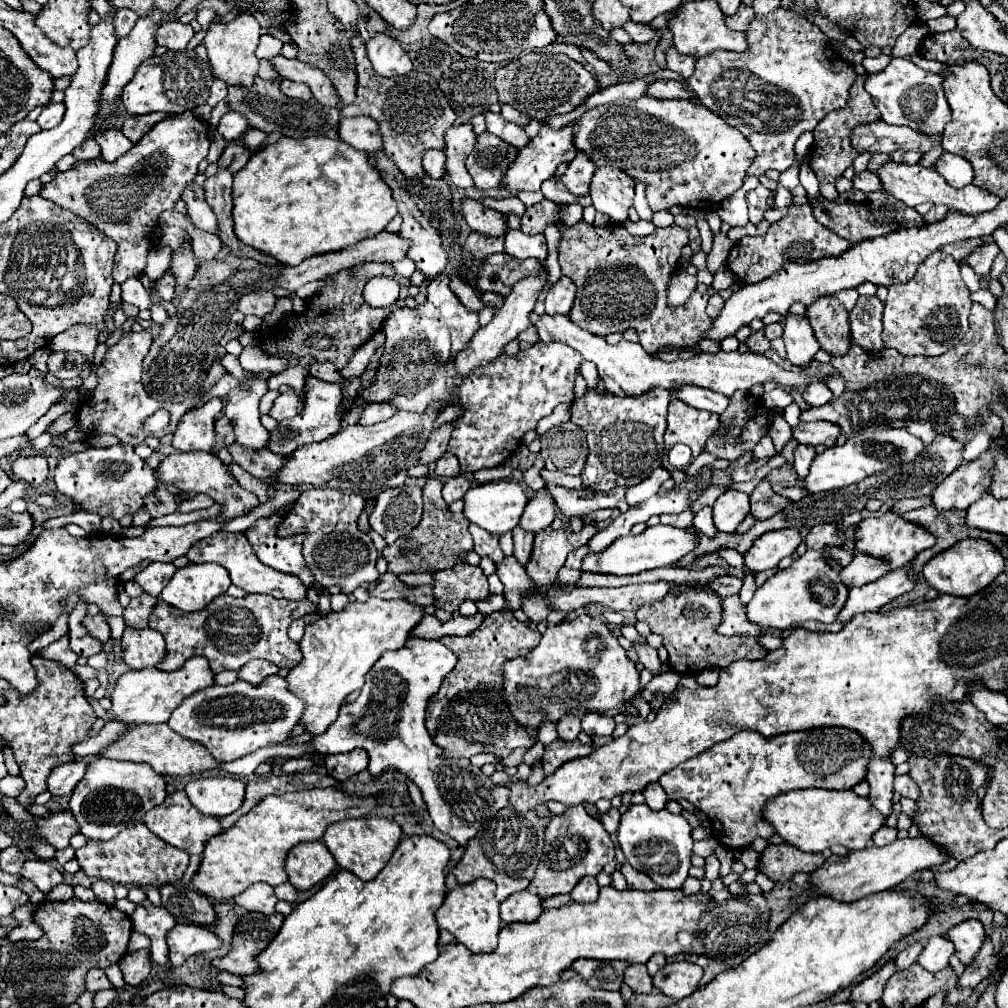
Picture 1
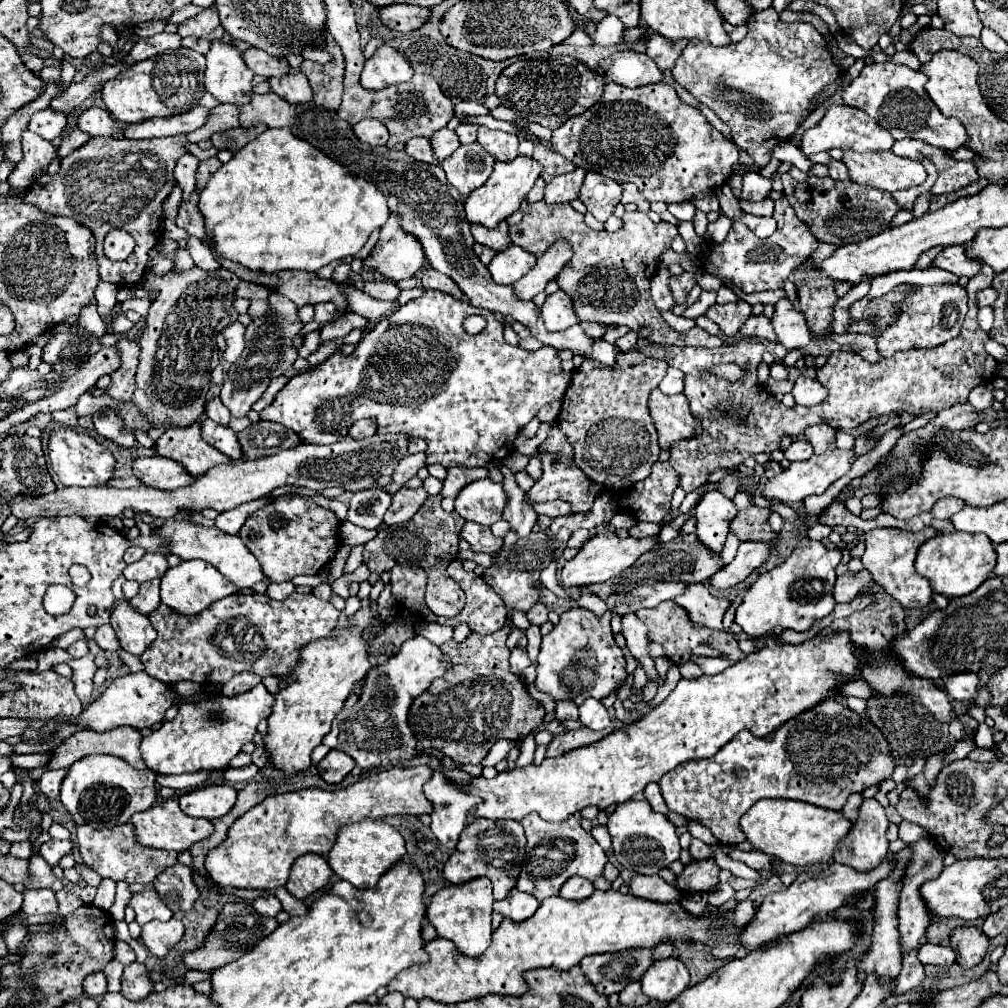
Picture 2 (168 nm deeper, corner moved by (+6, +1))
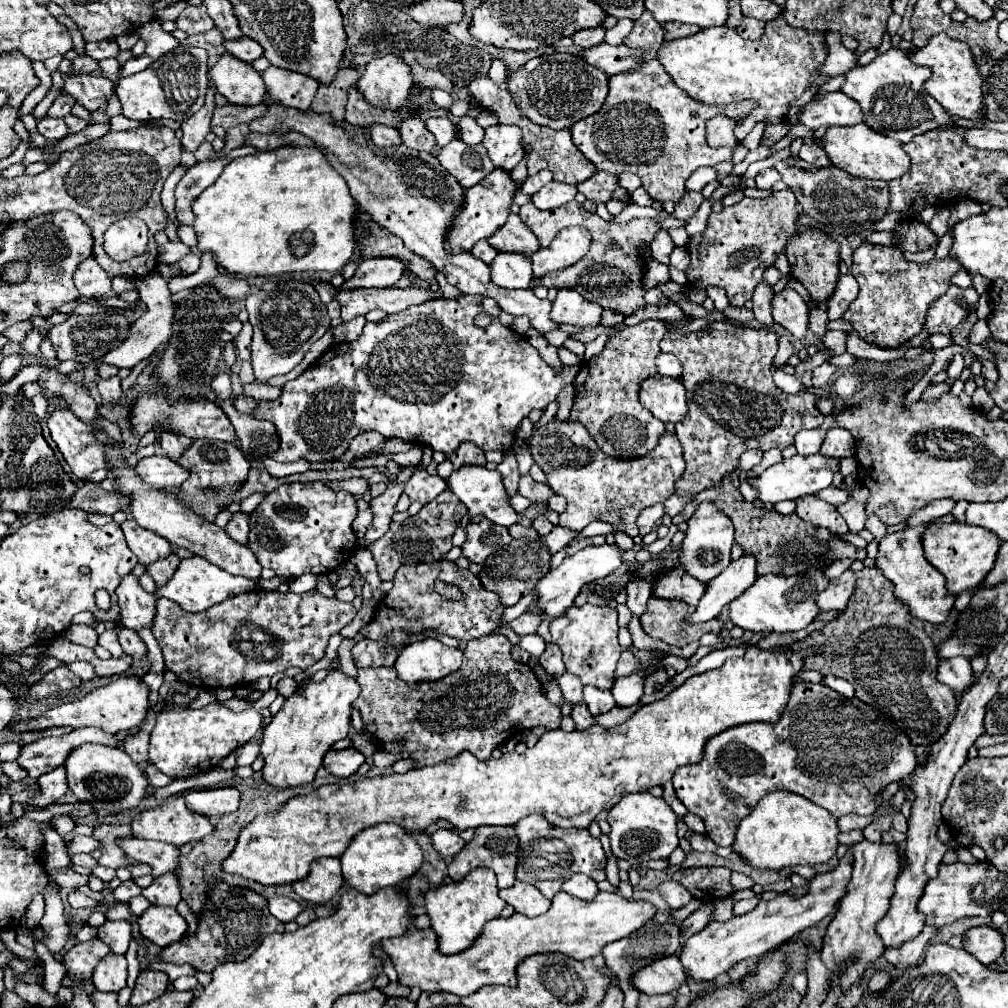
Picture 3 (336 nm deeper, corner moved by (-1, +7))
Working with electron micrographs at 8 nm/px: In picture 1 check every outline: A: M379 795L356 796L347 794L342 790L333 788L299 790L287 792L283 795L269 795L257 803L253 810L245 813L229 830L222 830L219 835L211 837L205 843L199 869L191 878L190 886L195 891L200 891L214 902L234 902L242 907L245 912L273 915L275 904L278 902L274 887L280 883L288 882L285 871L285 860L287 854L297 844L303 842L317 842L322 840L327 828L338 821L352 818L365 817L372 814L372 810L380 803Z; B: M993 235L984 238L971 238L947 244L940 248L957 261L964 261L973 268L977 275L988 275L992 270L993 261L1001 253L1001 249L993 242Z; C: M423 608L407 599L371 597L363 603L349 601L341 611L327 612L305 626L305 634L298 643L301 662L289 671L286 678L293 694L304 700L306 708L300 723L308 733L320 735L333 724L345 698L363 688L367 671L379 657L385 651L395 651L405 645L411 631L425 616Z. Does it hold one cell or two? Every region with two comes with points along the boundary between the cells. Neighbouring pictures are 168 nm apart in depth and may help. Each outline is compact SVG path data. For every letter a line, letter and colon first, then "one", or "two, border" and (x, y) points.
A: two, border (273, 887), (267, 882), (254, 882), (230, 900)
B: two, border (992, 242), (982, 243), (966, 259)
C: one

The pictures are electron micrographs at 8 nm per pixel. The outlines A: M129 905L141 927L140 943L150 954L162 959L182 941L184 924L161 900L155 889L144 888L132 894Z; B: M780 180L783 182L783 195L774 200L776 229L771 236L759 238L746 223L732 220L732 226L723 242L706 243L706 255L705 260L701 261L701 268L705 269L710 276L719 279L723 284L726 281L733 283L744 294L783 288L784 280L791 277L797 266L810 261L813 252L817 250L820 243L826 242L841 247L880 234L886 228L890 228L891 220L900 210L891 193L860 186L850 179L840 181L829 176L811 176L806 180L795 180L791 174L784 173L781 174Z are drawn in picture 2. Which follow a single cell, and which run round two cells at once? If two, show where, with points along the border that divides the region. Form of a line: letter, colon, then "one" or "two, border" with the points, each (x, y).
A: two, border (173, 917), (166, 921), (151, 919), (142, 927)
B: two, border (784, 194), (794, 213), (808, 227), (819, 243)

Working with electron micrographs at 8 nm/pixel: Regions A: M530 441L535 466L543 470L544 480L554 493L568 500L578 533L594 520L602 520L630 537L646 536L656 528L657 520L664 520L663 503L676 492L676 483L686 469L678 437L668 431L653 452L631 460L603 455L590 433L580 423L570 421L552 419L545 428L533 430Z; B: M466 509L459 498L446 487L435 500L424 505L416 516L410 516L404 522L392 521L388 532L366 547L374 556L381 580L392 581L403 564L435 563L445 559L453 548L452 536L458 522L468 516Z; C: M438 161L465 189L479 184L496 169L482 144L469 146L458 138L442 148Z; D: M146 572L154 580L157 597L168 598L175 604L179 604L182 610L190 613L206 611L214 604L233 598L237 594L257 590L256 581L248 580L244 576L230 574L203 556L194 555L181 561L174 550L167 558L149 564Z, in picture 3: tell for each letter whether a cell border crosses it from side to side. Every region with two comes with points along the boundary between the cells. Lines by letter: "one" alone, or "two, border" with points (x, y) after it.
A: two, border (662, 504), (655, 503), (649, 505), (636, 517), (635, 523), (639, 533)
B: one
C: one
D: two, border (180, 560), (166, 583), (155, 591)

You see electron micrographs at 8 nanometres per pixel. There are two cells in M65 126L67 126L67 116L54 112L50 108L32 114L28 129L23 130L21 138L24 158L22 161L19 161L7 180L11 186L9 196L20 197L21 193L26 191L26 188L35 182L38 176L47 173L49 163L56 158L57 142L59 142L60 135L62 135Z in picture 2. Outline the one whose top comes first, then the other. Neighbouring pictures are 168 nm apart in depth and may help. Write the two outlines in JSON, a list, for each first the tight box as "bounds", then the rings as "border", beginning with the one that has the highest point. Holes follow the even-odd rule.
[{"bounds":[28,108,67,144],"border":[[[47,108],[47,110],[40,110],[32,114],[28,130],[48,142],[57,144],[65,126],[67,126],[67,116]]]},{"bounds":[7,129,57,197],"border":[[[28,129],[23,130],[21,142],[24,158],[19,161],[7,180],[11,186],[11,197],[20,197],[38,176],[46,174],[49,163],[57,155],[57,144],[40,138]]]}]

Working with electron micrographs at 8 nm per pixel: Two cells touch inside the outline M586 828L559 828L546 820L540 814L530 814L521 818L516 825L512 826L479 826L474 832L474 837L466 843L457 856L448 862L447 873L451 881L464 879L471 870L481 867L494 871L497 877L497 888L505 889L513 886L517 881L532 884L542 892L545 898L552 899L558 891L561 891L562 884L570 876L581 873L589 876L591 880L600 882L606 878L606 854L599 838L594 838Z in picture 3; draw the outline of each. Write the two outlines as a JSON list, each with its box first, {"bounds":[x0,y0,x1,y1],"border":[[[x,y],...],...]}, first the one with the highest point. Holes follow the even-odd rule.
[{"bounds":[515,814,606,899],"border":[[[530,814],[515,825],[520,848],[518,848],[518,864],[516,878],[519,882],[532,884],[542,892],[545,898],[552,899],[562,884],[570,876],[581,873],[591,880],[600,882],[606,878],[606,854],[599,838],[594,838],[586,828],[559,828],[540,814]]]},{"bounds":[447,825,520,888],"border":[[[515,825],[512,826],[479,826],[474,832],[474,837],[466,843],[457,856],[448,862],[447,873],[451,881],[464,879],[471,870],[481,867],[494,871],[497,877],[497,888],[510,888],[517,882],[516,866],[518,864],[518,848],[520,848]]]}]

